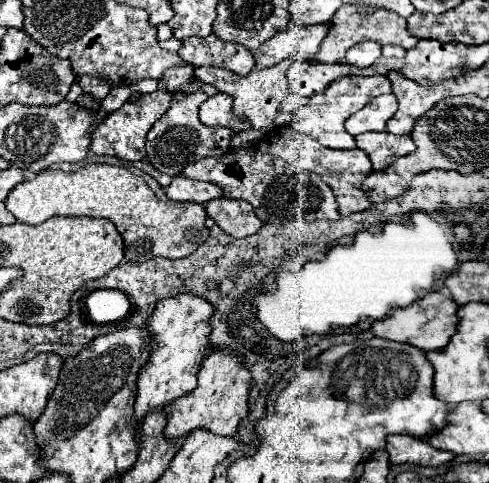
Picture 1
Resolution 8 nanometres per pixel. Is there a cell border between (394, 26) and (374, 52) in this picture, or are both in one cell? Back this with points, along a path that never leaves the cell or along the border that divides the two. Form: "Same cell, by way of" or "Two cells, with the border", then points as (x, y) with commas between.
Two cells, with the border (343, 62), (346, 51), (358, 43), (368, 40), (375, 41), (381, 46)

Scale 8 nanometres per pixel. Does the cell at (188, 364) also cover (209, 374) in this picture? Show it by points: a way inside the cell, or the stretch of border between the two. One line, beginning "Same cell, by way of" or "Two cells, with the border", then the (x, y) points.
Two cells, with the border (165, 410), (169, 404), (188, 396), (188, 393), (192, 393), (196, 389), (198, 373), (210, 351)

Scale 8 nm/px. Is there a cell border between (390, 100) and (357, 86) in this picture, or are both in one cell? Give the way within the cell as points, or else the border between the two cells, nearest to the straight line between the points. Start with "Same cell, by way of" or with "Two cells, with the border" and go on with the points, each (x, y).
Two cells, with the border (355, 138), (346, 131), (345, 122), (348, 120), (348, 117), (363, 109), (373, 96), (393, 92)

